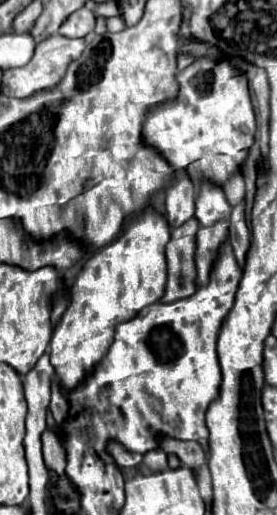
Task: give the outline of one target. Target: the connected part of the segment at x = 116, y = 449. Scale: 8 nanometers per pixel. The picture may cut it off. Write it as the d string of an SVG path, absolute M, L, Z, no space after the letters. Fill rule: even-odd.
M111 443L111 445L109 445L109 453L115 457L115 463L117 463L121 469L135 469L135 471L141 469L143 457L141 457L139 453L127 453L119 443Z

